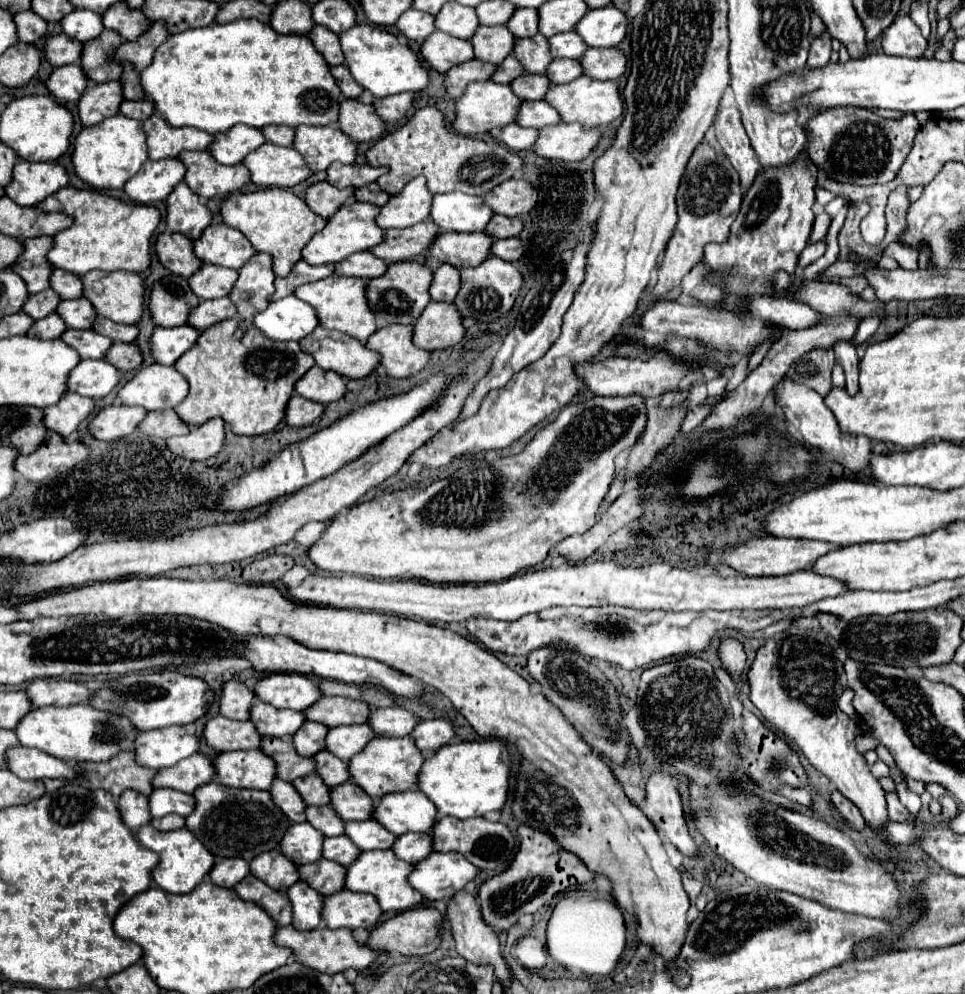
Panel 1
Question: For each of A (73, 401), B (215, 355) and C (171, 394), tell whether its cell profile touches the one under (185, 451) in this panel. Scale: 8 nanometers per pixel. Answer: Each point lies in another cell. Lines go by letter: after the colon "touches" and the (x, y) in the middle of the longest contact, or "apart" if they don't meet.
A: apart
B: touches (213, 418)
C: apart

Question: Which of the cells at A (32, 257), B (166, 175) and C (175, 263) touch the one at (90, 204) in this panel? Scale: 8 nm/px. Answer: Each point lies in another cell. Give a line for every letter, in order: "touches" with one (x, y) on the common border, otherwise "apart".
A: touches (47, 252)
B: touches (139, 204)
C: touches (152, 244)

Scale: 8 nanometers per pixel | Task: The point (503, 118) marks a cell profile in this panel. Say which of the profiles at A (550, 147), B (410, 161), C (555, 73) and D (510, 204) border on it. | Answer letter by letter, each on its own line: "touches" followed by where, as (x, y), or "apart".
A: apart
B: touches (460, 133)
C: apart
D: apart

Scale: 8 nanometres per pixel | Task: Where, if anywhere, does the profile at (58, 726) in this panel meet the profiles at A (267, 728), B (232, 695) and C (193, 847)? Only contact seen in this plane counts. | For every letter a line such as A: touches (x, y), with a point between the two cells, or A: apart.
A: apart
B: apart
C: apart

